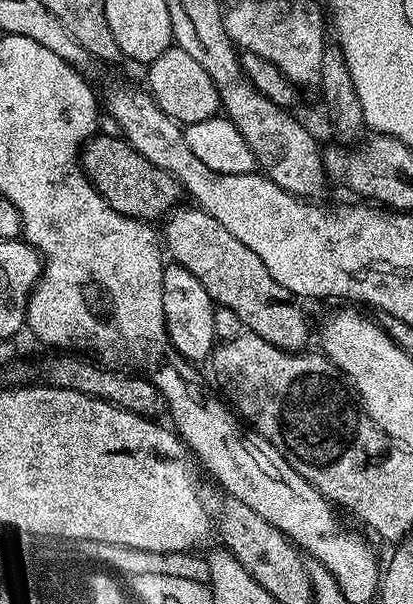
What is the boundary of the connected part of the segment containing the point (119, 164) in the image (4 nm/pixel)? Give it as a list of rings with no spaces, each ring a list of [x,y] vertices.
[[[93,136],[80,153],[80,167],[111,208],[134,220],[159,221],[177,207],[176,199],[182,196],[180,185],[169,172],[154,166],[154,162],[146,162],[146,158],[142,158],[142,154],[134,151],[120,136]]]

